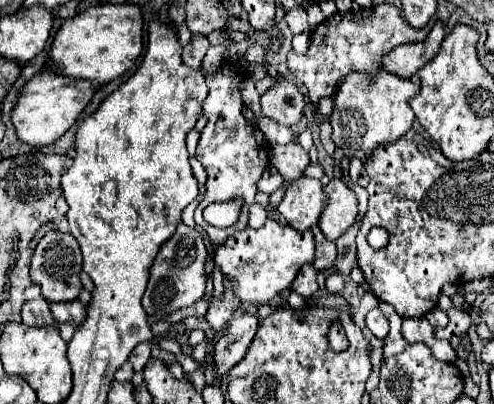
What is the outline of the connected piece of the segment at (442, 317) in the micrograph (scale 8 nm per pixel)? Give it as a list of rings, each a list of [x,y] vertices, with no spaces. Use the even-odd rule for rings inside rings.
[[[440,307],[432,309],[432,311],[426,315],[426,319],[430,321],[432,327],[446,327],[446,325],[448,325],[448,315],[446,315],[446,311],[442,311]]]

